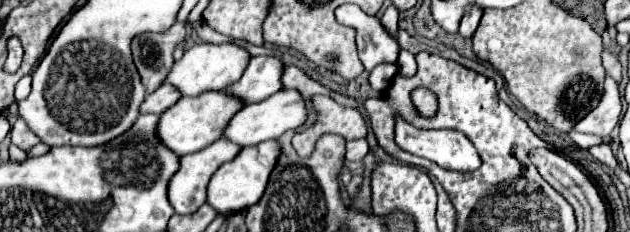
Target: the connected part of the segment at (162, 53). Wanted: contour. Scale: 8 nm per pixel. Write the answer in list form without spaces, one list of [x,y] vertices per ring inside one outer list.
[[[176,22],[168,32],[142,34],[132,40],[134,64],[140,72],[146,92],[154,92],[166,80],[174,64],[174,48],[186,40],[186,22]]]

